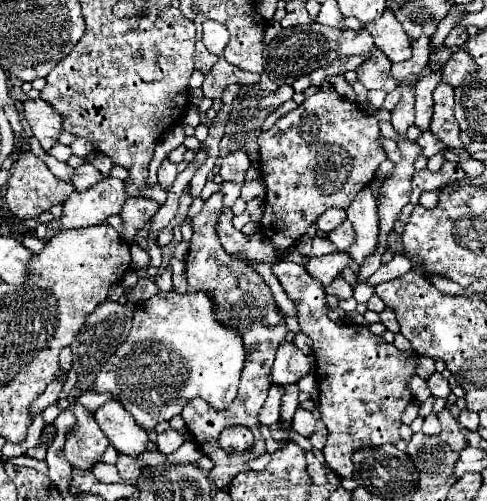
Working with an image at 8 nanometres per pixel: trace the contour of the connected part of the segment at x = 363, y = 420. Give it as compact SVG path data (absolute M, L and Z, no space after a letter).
M279 261L273 265L273 275L279 279L287 297L295 303L301 331L313 339L319 409L321 419L329 429L329 439L323 449L325 461L337 475L353 477L351 455L357 449L399 441L401 413L413 401L409 381L415 377L419 355L413 349L399 351L363 325L333 323L327 317L323 285L307 275L303 265Z

